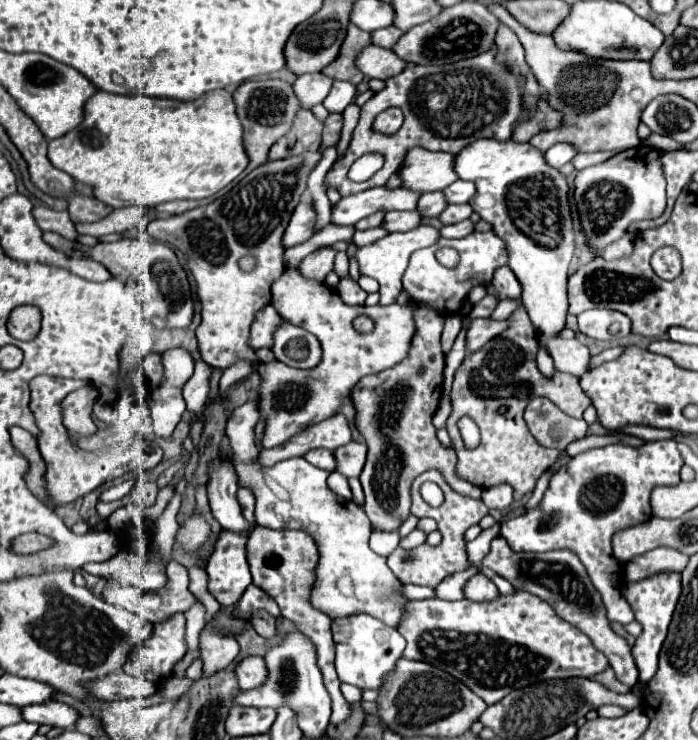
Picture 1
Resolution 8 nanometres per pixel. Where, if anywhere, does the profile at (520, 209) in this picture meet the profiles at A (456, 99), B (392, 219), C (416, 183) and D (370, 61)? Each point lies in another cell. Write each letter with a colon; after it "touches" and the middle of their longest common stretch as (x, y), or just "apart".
A: touches (483, 138)
B: apart
C: touches (454, 168)
D: apart

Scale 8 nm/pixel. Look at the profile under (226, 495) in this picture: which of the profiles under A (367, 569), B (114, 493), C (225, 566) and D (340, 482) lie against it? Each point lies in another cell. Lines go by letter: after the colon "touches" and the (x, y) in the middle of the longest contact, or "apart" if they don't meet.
A: touches (236, 473)
B: apart
C: touches (235, 533)
D: apart

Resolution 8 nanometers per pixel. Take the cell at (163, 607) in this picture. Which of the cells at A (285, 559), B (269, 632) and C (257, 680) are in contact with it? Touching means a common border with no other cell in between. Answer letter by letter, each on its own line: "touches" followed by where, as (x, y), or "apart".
A: apart
B: apart
C: apart

